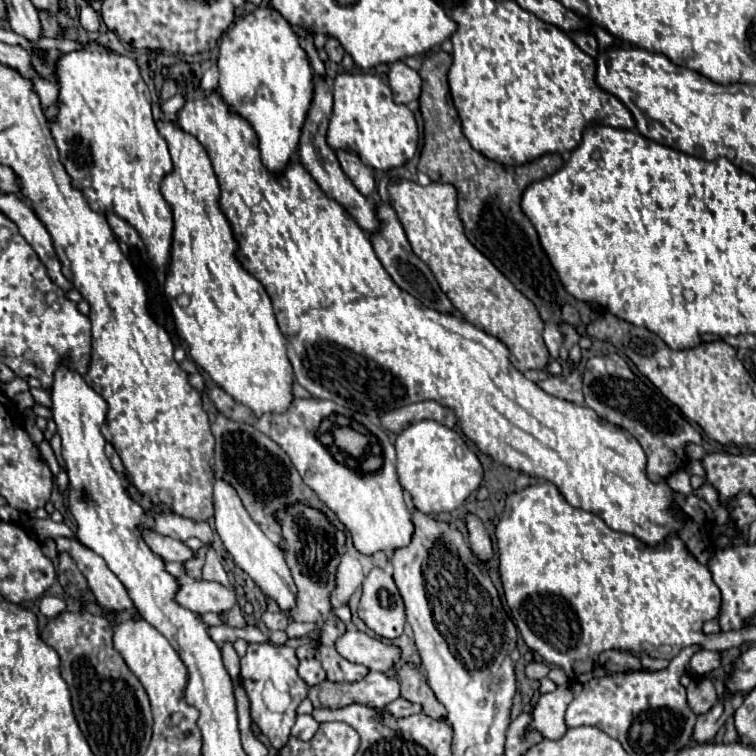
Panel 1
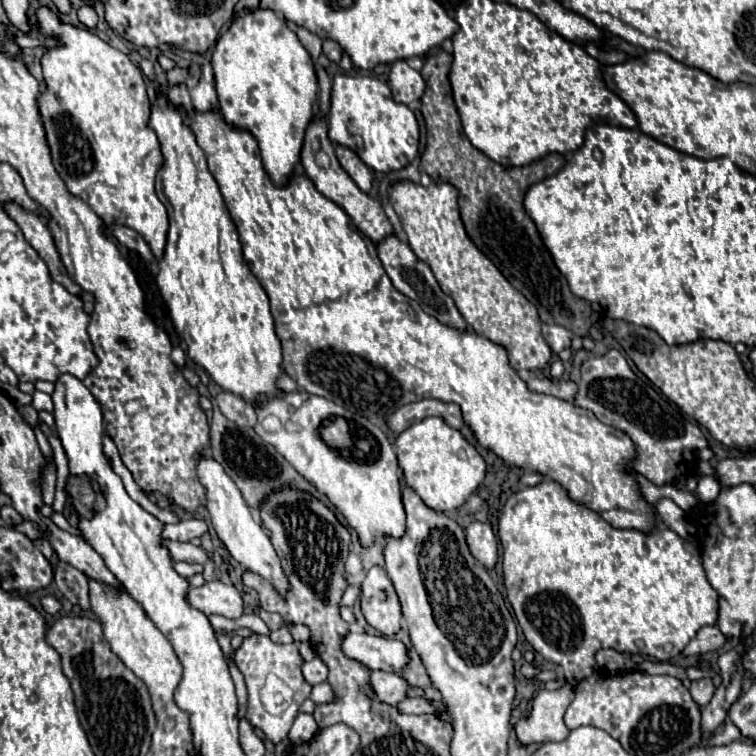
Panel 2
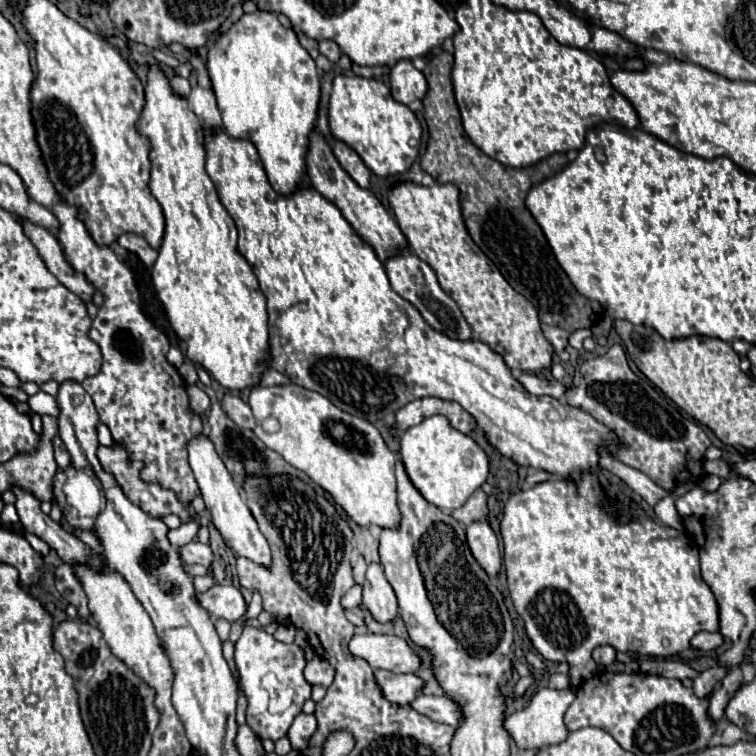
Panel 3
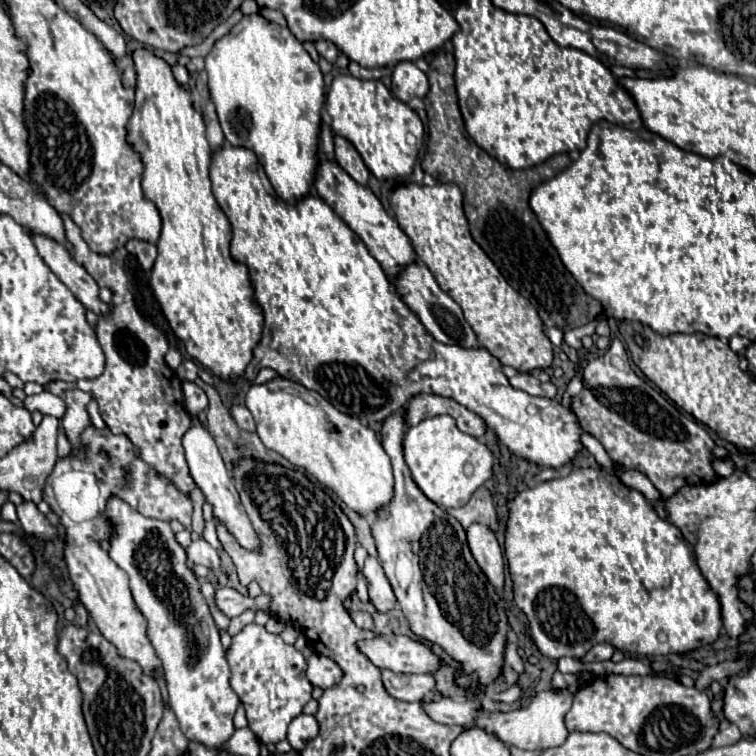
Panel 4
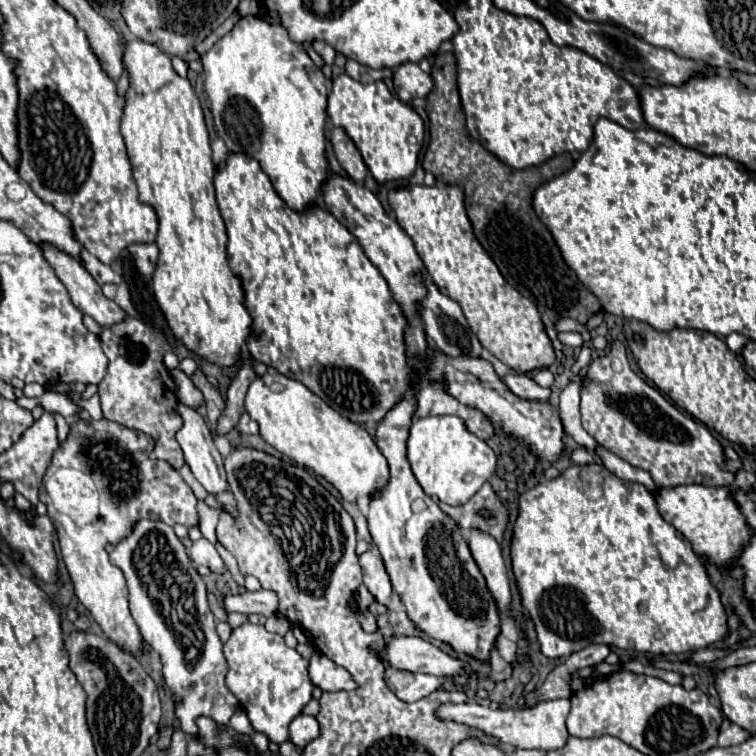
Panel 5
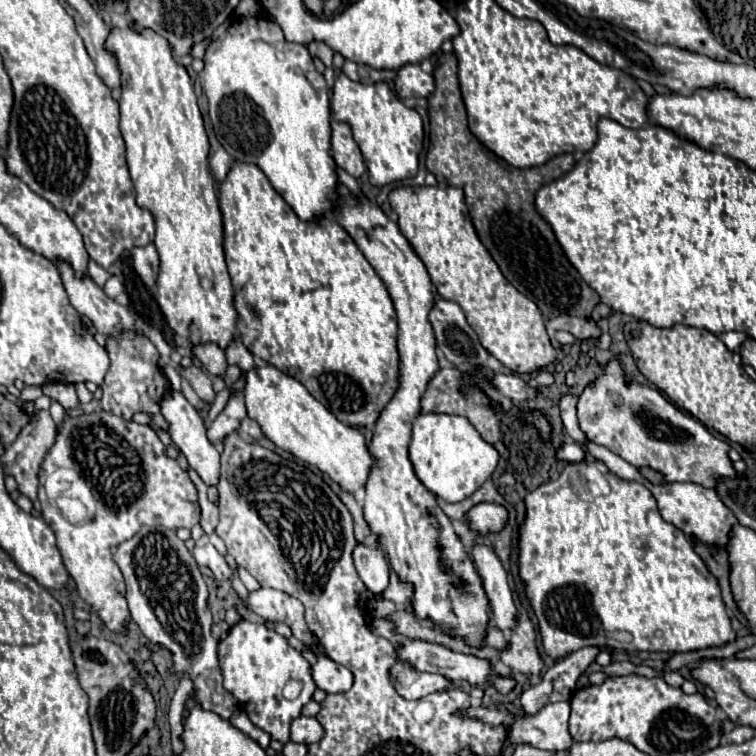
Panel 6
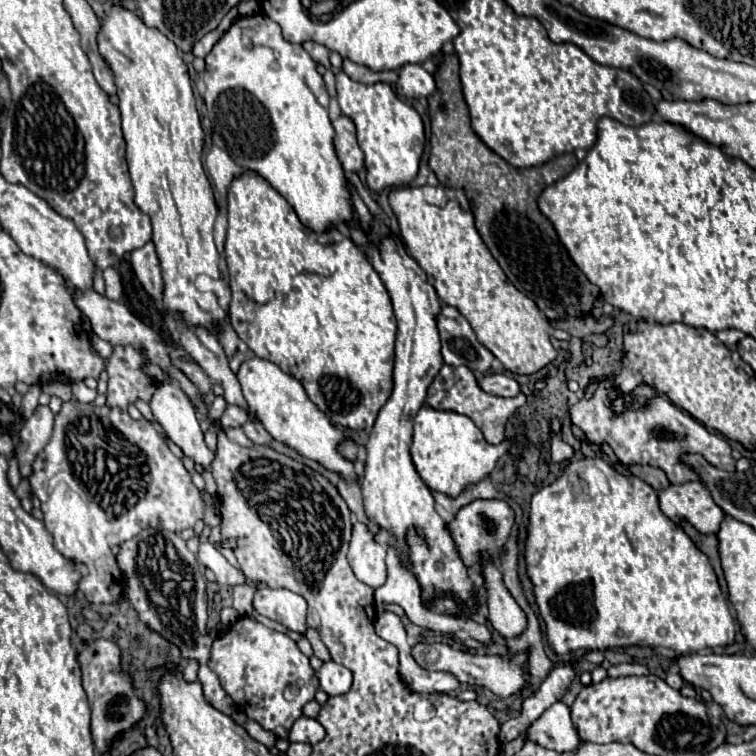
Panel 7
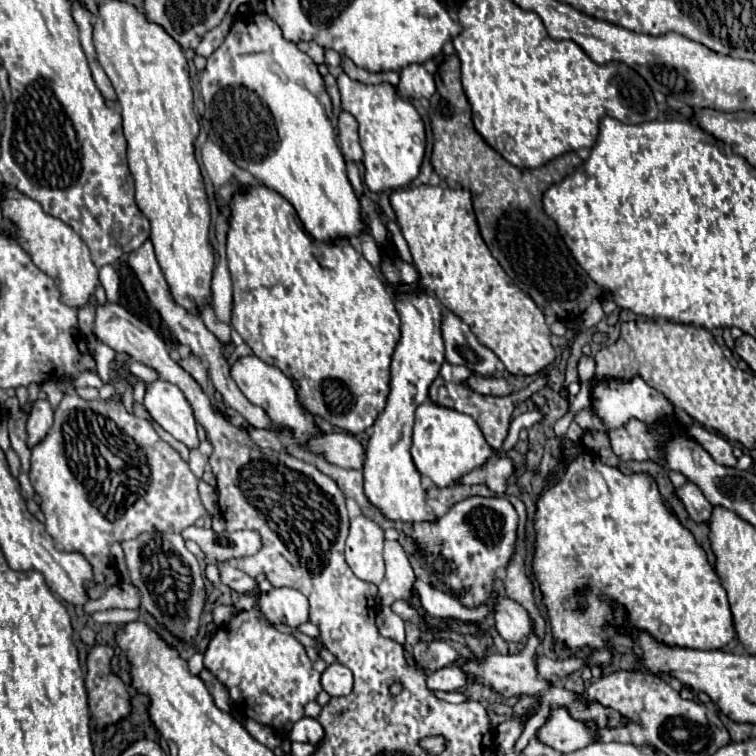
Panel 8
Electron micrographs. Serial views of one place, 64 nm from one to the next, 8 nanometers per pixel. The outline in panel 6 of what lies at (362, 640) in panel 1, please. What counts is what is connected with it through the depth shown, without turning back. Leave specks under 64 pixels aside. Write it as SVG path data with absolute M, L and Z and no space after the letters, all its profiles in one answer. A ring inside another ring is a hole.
M412 640L412 642L404 644L402 648L398 648L398 658L404 658L404 660L412 662L414 668L420 670L420 672L436 672L436 674L448 676L450 680L466 680L472 686L484 686L484 684L488 684L488 686L494 686L500 694L508 694L516 686L516 680L510 678L510 676L498 674L496 668L494 668L494 664L490 660L476 658L476 656L470 656L470 654L452 652L446 646L430 644L430 642L424 642L424 640Z

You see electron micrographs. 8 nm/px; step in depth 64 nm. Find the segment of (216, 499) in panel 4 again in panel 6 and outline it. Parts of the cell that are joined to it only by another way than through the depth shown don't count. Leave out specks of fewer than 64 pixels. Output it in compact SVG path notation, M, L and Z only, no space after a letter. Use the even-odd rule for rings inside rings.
M170 390L162 400L160 400L160 414L168 422L168 434L172 442L182 450L182 454L188 458L188 464L200 474L200 478L210 486L216 484L220 478L220 454L218 450L208 442L206 438L206 426L200 418L200 414L194 410L194 406L184 398L182 392Z

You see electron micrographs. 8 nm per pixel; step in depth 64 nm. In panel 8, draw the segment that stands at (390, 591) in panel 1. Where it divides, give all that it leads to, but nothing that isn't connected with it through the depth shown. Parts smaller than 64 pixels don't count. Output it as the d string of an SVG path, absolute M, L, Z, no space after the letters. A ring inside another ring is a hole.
M356 516L350 520L350 534L346 540L346 562L356 576L372 584L384 580L384 560L382 560L384 530L366 516Z

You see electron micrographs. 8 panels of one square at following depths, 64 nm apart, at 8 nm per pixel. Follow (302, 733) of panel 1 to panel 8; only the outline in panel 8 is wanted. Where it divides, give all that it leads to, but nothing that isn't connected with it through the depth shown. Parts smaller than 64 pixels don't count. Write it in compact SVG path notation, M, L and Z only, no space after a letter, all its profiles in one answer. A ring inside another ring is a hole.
M308 716L300 718L290 732L292 742L310 742L314 746L320 742L322 736L324 736L324 728L320 726L320 722L314 718L308 718Z

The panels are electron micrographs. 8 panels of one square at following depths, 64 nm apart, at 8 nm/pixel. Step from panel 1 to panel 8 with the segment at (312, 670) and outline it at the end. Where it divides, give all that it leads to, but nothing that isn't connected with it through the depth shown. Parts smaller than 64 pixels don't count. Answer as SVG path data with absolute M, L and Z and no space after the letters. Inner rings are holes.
M330 664L322 674L322 688L330 696L348 696L352 692L352 672L342 664Z

